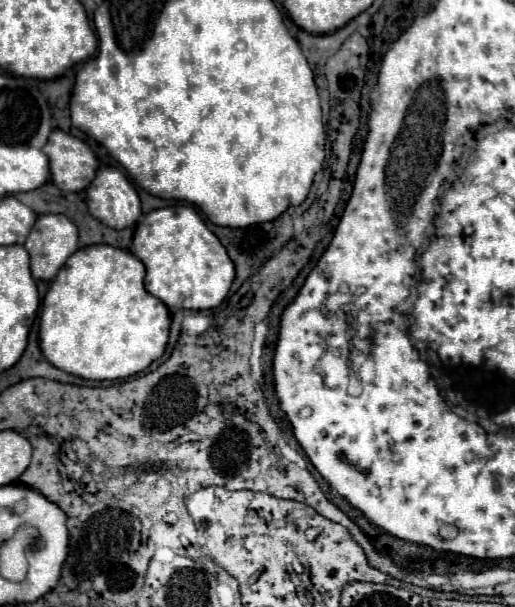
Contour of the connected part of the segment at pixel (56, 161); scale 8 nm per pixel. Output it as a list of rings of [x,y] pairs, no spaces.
[[[54,130],[44,146],[50,158],[52,182],[64,192],[80,192],[90,186],[96,176],[98,160],[90,146],[64,130]]]

